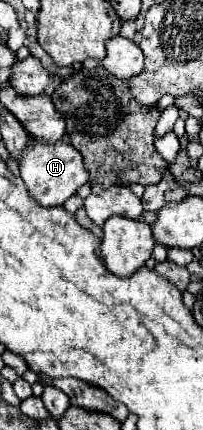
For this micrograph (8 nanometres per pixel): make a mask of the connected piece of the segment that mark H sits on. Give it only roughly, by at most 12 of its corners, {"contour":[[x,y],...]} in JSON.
{"contour":[[67,141],[25,149],[21,179],[43,207],[89,181]]}

